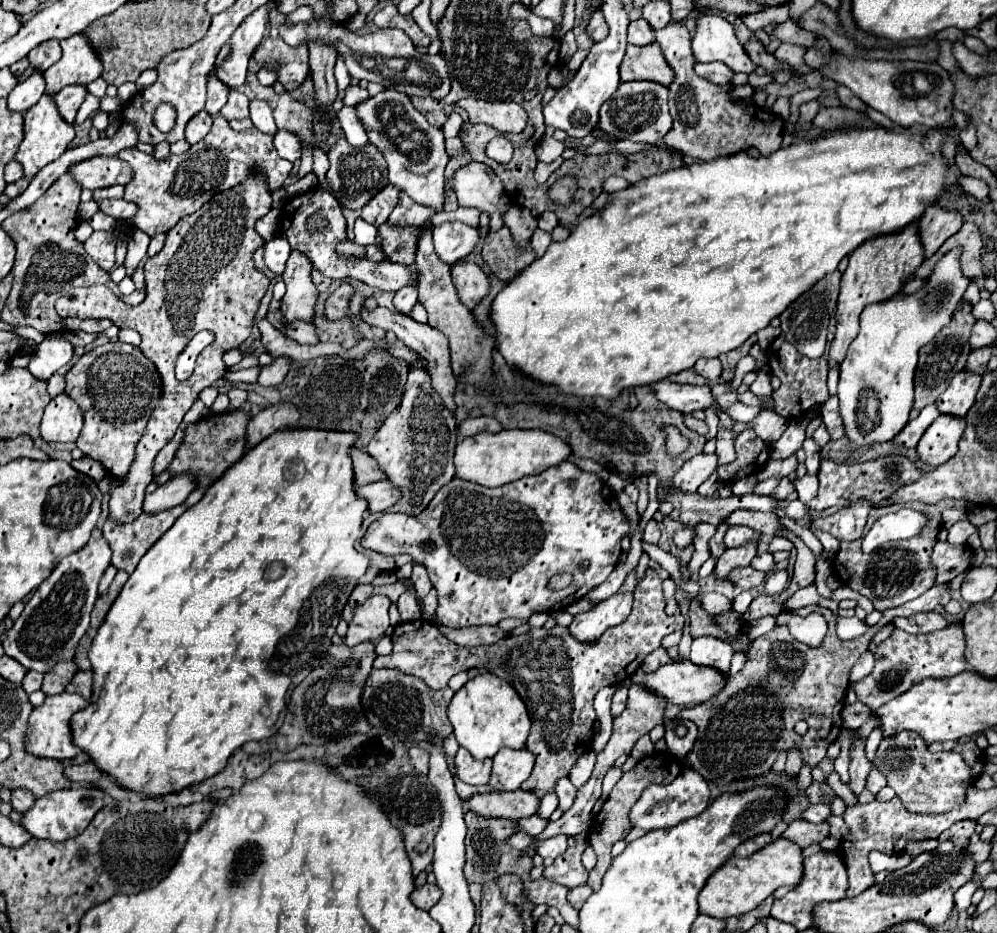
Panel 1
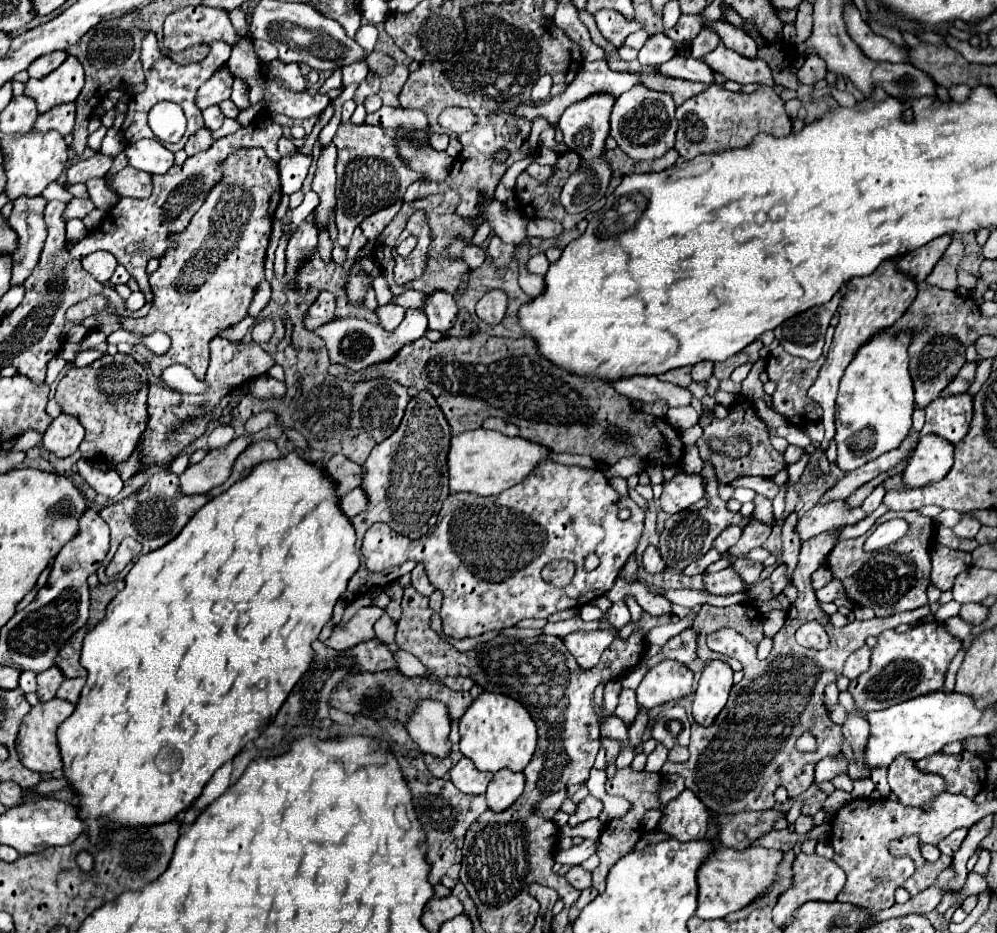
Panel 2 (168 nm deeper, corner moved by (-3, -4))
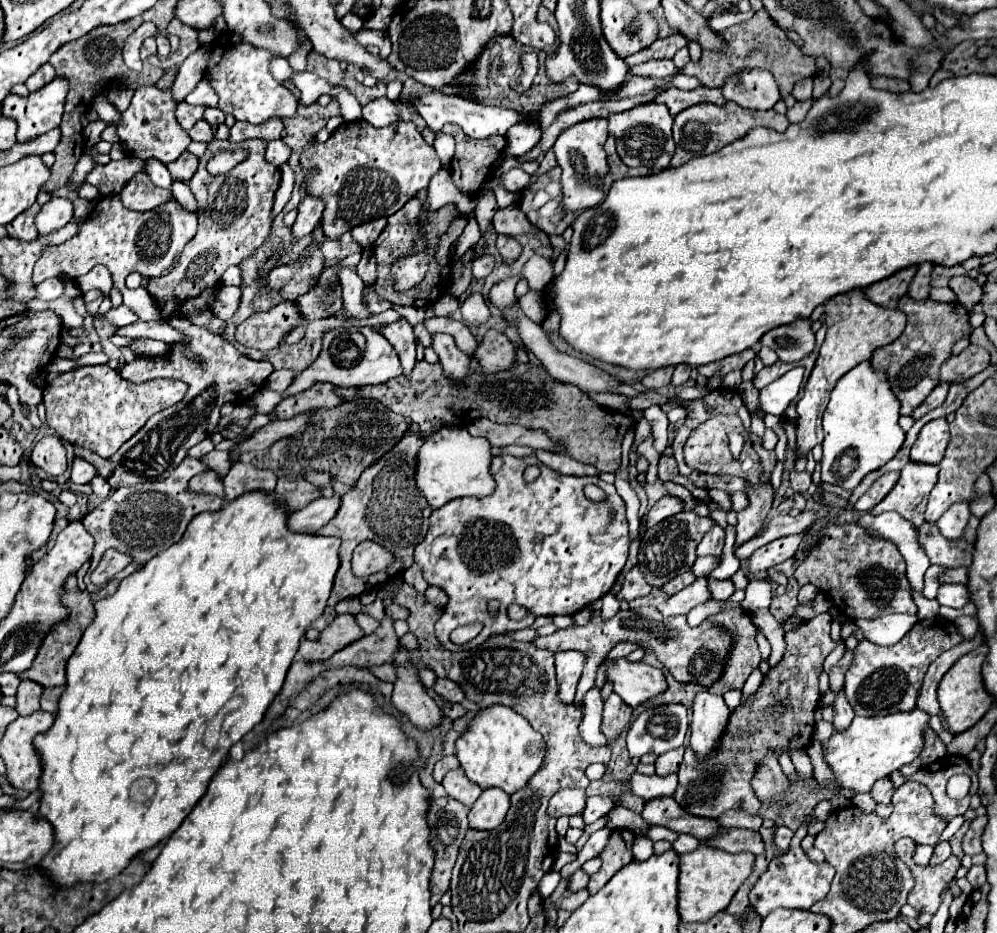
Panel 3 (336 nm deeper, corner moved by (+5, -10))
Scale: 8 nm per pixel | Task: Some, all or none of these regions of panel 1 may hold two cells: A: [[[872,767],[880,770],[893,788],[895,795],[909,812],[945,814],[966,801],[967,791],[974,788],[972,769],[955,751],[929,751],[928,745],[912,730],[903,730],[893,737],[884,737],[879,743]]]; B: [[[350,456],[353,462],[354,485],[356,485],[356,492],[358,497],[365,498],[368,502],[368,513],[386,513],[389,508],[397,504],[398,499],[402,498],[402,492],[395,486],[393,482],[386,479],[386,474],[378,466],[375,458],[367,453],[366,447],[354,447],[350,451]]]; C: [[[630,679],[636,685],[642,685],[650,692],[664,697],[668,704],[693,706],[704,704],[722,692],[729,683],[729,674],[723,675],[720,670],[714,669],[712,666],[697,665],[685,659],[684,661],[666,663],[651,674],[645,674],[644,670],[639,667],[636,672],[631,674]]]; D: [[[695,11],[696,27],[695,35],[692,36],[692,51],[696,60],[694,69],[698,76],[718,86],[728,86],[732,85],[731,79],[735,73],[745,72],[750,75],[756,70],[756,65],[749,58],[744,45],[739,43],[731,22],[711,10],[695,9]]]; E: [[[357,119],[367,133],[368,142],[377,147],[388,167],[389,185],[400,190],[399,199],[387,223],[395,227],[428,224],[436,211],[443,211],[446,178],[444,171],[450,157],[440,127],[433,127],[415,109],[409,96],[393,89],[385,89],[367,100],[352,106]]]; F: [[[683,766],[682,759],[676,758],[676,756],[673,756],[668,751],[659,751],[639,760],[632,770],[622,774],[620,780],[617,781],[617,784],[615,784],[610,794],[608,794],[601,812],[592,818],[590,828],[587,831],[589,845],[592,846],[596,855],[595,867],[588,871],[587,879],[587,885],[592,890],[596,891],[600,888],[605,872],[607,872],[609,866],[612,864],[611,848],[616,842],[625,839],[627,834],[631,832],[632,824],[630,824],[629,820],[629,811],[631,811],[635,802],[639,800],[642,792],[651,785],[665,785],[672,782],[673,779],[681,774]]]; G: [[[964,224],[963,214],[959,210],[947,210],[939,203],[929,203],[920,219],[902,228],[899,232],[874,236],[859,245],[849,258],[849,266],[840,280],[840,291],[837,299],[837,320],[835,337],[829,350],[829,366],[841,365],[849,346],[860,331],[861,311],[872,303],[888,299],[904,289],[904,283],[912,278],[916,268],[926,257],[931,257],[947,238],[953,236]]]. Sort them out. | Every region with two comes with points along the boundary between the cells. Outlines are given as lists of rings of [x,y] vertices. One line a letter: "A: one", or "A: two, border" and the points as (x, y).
A: one
B: two, border (385, 479), (378, 479), (356, 487)
C: one
D: two, border (696, 62), (720, 61), (736, 72)
E: two, border (400, 191), (404, 191), (413, 200), (431, 207), (435, 211)
F: one
G: two, border (918, 221), (918, 235), (926, 256)

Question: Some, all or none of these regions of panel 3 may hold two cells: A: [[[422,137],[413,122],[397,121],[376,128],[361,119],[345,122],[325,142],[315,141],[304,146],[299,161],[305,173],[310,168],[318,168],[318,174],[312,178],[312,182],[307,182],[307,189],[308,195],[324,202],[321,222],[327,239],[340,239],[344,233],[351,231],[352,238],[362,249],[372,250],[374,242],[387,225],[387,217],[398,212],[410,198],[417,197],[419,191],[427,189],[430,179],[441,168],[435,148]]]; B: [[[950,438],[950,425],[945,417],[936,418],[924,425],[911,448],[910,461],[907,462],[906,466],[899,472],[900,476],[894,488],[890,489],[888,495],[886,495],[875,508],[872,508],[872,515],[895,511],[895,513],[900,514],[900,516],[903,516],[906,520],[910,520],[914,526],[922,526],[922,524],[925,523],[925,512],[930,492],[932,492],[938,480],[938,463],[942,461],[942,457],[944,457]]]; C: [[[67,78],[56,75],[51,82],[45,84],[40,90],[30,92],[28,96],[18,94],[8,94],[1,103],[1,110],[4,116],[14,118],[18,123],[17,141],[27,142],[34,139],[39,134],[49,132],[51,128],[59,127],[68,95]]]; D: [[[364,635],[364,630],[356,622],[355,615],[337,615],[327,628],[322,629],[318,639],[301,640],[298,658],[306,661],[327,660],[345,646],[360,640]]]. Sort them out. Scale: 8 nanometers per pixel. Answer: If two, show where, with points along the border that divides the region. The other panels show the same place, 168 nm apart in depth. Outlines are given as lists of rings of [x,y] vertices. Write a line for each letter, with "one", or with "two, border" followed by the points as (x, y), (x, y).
A: two, border (386, 217), (375, 217), (359, 222), (350, 230)
B: two, border (910, 461), (935, 463), (937, 465)
C: one
D: one

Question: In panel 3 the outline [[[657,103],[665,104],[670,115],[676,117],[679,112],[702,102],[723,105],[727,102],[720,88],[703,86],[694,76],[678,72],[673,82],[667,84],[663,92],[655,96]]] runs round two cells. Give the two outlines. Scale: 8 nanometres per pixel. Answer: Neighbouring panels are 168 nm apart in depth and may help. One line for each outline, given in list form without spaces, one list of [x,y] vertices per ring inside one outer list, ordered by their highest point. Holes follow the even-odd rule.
[[[678,72],[678,75],[675,76],[673,82],[667,84],[667,87],[675,87],[681,90],[691,91],[699,86],[703,86],[700,80],[697,80],[694,76],[688,76],[687,74],[683,74]]]
[[[699,86],[691,91],[666,87],[663,89],[663,92],[659,92],[655,96],[655,101],[665,104],[668,107],[668,111],[670,111],[670,115],[673,117],[676,117],[685,108],[702,102],[711,102],[711,104],[716,105],[723,105],[727,102],[720,88],[708,88],[706,86]]]

